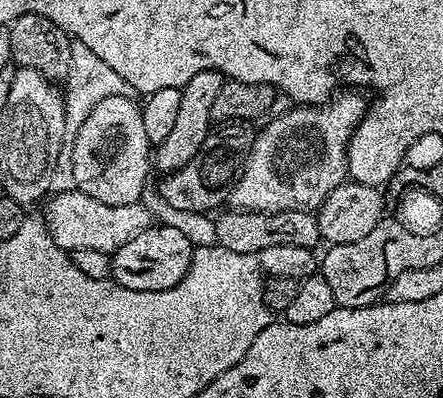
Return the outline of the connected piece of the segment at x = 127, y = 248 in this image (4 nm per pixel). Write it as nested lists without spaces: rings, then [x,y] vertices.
[[[151,225],[139,237],[131,237],[111,255],[111,278],[123,289],[132,291],[162,291],[177,287],[193,260],[195,243],[192,243],[177,227]]]

